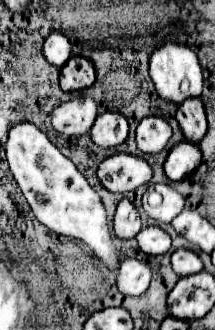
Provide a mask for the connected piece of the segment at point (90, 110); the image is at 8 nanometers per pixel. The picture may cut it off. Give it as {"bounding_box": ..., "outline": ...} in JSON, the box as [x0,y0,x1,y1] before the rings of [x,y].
{"bounding_box":[51,94,97,136],"outline":[[[79,94],[69,98],[67,102],[61,102],[51,112],[53,128],[67,136],[81,136],[91,130],[95,118],[97,118],[97,102],[91,96]]]}

